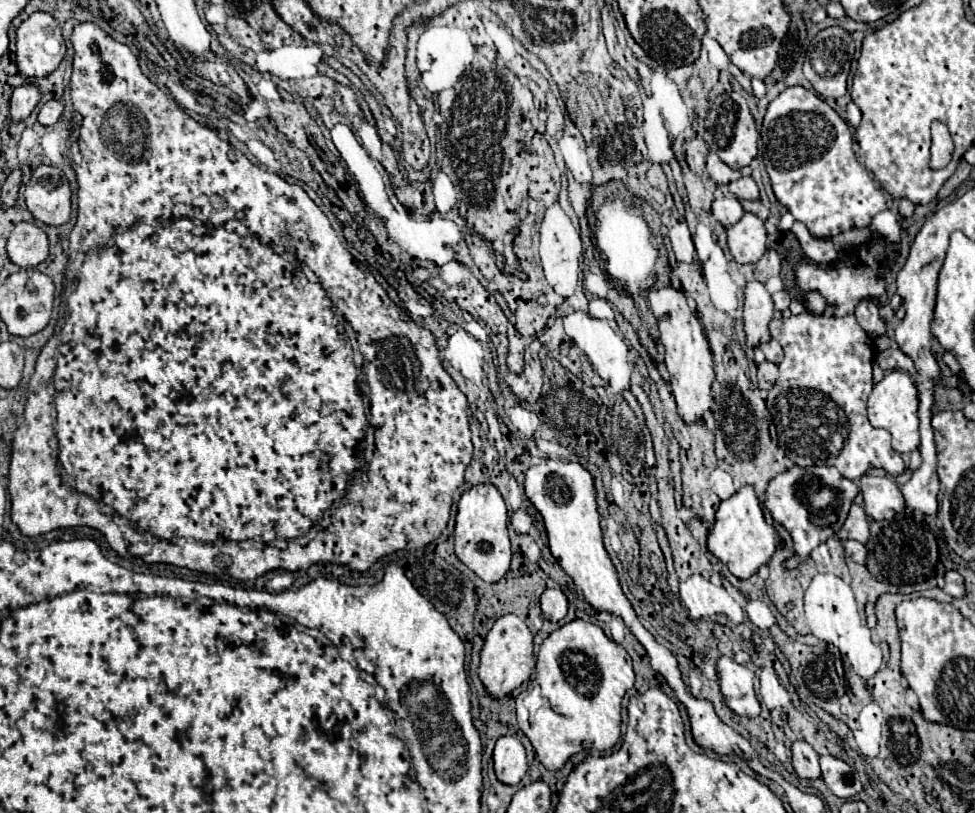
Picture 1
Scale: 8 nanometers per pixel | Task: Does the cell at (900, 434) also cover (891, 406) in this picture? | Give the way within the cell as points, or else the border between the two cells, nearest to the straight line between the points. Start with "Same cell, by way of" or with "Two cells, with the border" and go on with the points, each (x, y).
Same cell, by way of (899, 420)

